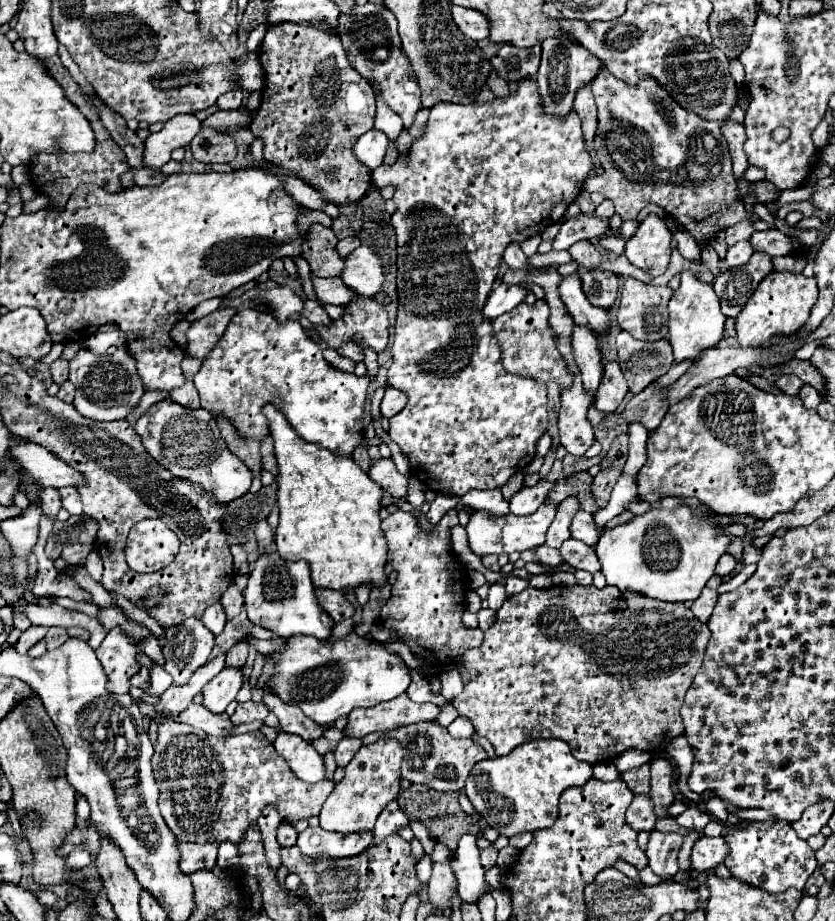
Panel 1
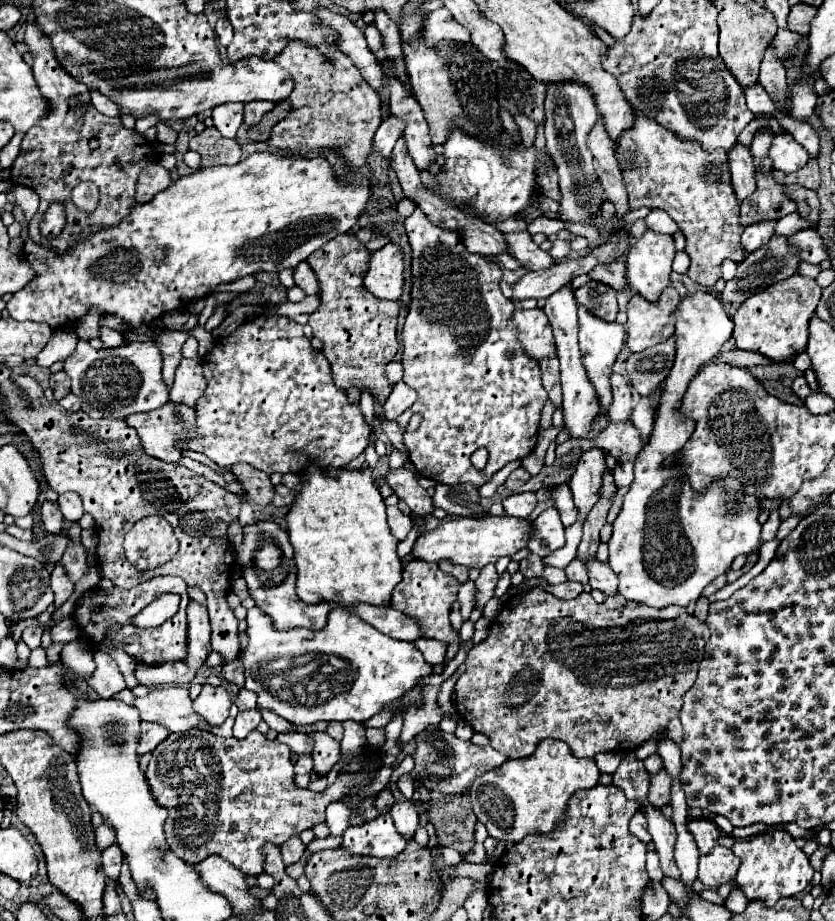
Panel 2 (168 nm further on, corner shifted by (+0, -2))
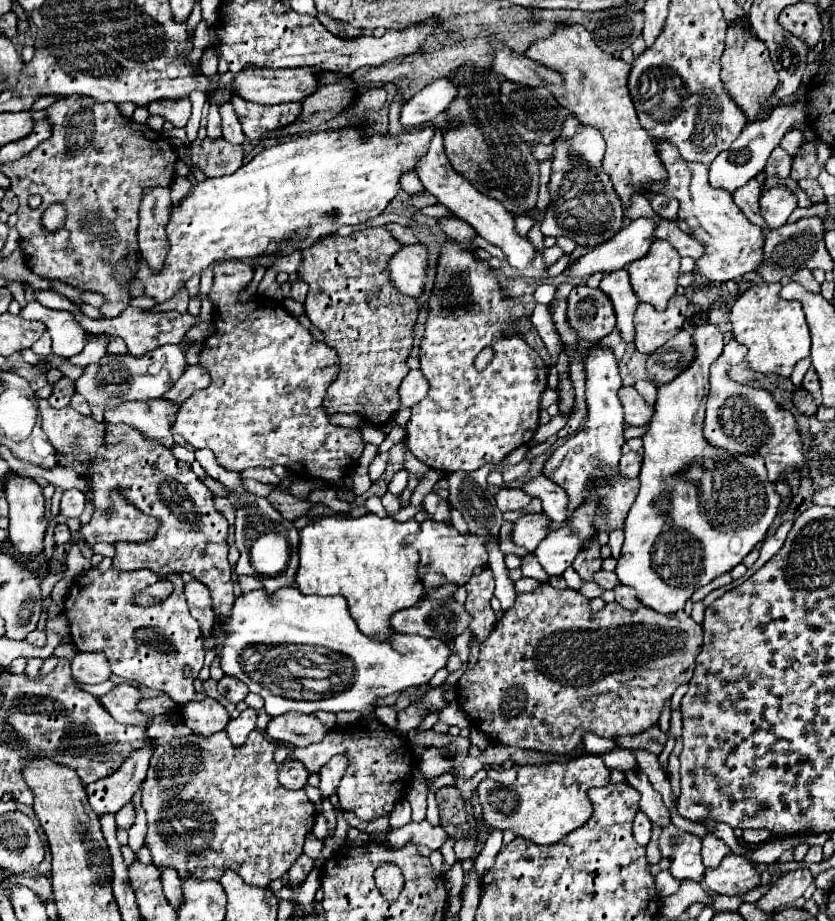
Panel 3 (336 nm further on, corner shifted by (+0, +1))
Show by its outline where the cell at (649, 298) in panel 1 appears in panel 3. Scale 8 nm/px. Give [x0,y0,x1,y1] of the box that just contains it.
[634,295,688,353]

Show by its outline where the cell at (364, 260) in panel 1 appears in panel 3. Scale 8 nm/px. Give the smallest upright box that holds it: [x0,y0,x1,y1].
[386,243,426,297]

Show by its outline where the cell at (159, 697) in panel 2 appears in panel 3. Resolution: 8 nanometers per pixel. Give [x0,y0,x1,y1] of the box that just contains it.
[98,683,152,725]

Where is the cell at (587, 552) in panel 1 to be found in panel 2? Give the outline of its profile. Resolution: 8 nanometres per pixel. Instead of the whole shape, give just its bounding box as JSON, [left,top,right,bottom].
[586,560,618,596]

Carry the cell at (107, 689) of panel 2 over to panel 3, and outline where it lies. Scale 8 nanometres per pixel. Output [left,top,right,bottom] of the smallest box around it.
[72,651,112,683]

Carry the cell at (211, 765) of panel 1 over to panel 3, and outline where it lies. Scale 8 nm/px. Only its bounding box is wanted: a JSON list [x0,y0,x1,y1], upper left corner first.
[142,729,316,887]

